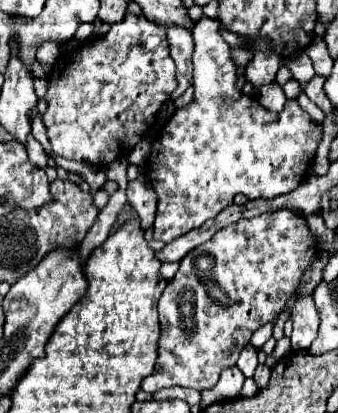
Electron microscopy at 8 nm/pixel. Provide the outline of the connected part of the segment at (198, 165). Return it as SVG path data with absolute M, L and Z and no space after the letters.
M202 16L194 30L192 30L192 36L194 36L194 54L192 54L192 64L194 64L194 102L184 106L184 108L178 108L174 112L174 116L170 118L170 122L164 126L164 132L162 136L152 144L152 152L148 156L148 162L146 162L146 168L148 168L148 178L150 178L150 184L154 188L154 192L158 194L158 210L156 210L156 220L154 220L154 238L156 240L162 240L162 242L172 242L176 240L178 236L194 230L194 228L200 228L206 220L218 216L218 212L222 212L226 206L232 204L234 196L236 194L244 194L246 198L254 200L254 198L276 198L276 196L282 196L282 194L288 194L292 192L294 188L298 188L298 184L306 178L308 174L308 168L310 168L310 162L312 162L312 156L316 154L316 148L320 144L320 136L322 136L322 128L316 126L310 116L298 106L296 100L288 100L284 110L282 112L268 112L260 106L260 102L254 98L254 96L244 96L242 92L236 90L236 66L234 62L230 60L230 46L226 44L226 40L222 38L220 34L220 24L218 20L210 20L206 16Z

